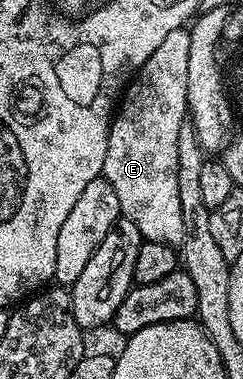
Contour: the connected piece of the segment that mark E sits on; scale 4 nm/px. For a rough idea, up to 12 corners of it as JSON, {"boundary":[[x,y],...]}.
{"boundary":[[188,30],[127,83],[102,175],[144,241],[177,248]]}

